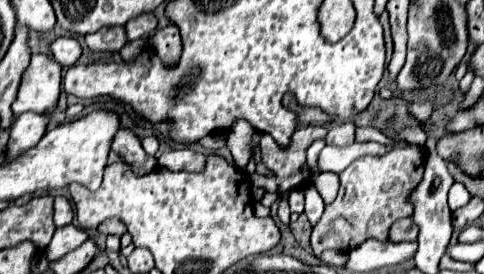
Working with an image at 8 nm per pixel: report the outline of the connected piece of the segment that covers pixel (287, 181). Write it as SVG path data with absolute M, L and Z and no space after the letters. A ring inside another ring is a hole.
M299 126L299 128L293 132L293 136L291 136L289 146L279 146L279 144L273 140L271 134L263 134L261 140L259 140L259 146L261 146L263 162L267 164L270 172L268 175L262 175L267 176L268 179L264 183L261 183L258 188L264 188L267 192L282 193L293 190L293 188L303 188L307 182L311 182L311 172L309 172L309 168L307 168L307 164L305 164L305 152L307 152L307 148L309 148L317 138L325 138L325 136L327 136L327 128L323 128L323 126Z

